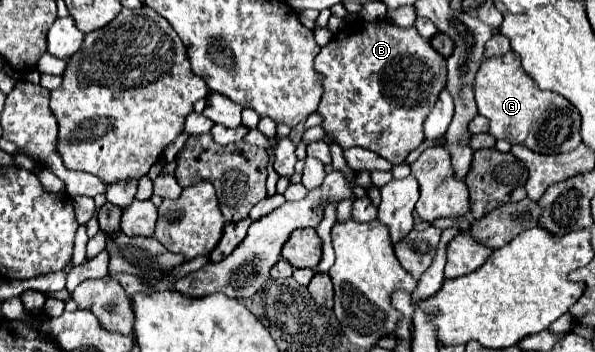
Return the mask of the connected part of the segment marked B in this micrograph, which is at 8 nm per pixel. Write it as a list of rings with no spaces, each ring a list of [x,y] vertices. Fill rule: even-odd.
[[[356,19],[340,29],[332,41],[320,49],[314,67],[324,75],[324,93],[318,113],[324,117],[322,127],[332,135],[342,149],[364,147],[390,163],[402,163],[410,151],[414,151],[422,141],[422,123],[434,107],[438,93],[446,87],[446,59],[436,53],[430,41],[422,39],[416,29],[402,29],[390,21],[366,23]]]

